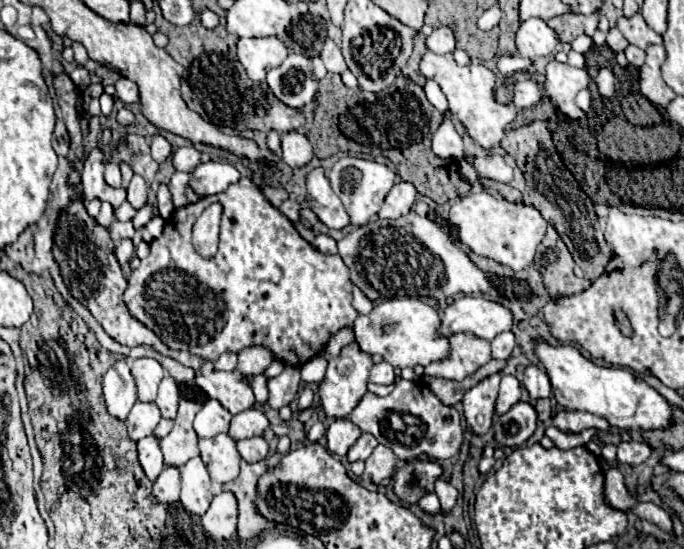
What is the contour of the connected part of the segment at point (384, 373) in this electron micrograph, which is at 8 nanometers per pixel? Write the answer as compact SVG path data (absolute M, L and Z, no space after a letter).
M381 362L381 364L375 364L371 368L371 382L373 384L383 384L383 386L389 386L395 382L395 372L393 372L393 366L389 362Z

